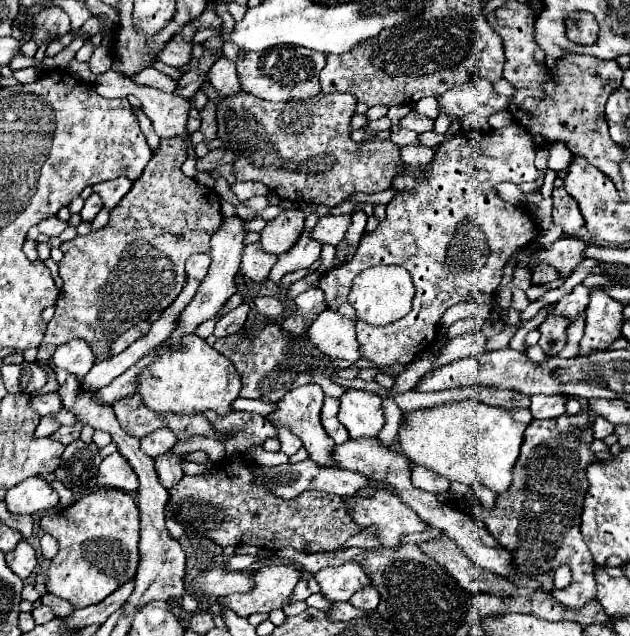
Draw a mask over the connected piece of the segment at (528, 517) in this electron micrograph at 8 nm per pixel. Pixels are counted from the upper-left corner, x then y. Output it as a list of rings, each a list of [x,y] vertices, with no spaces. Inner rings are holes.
[[[580,411],[576,415],[564,413],[556,419],[532,419],[526,429],[516,467],[512,469],[512,487],[496,497],[494,507],[484,507],[478,497],[468,497],[454,503],[460,511],[472,515],[476,521],[488,523],[488,529],[498,539],[498,543],[514,553],[512,565],[516,567],[516,571],[534,577],[552,573],[562,565],[570,567],[570,587],[556,593],[556,599],[566,609],[580,609],[588,601],[596,599],[594,561],[578,529],[580,507],[588,489],[584,471],[598,461],[596,453],[592,451],[592,441],[594,431],[588,411]],[[490,519],[496,521],[496,529],[492,527]]]

